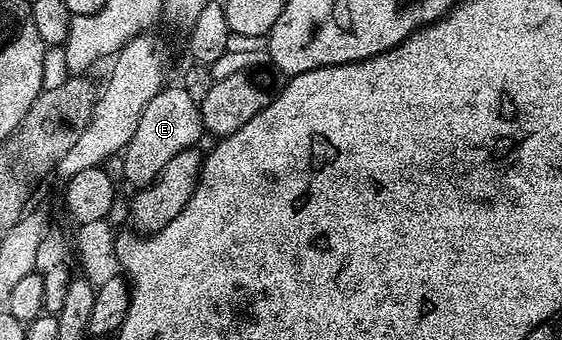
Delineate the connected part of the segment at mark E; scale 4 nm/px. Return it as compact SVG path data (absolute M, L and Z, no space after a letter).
M164 86L155 94L153 101L145 105L145 113L141 113L141 121L137 121L137 133L133 133L127 150L122 152L124 177L132 183L132 188L148 187L172 157L177 157L181 149L196 146L200 142L198 139L204 138L204 135L199 104L189 97L186 87Z

